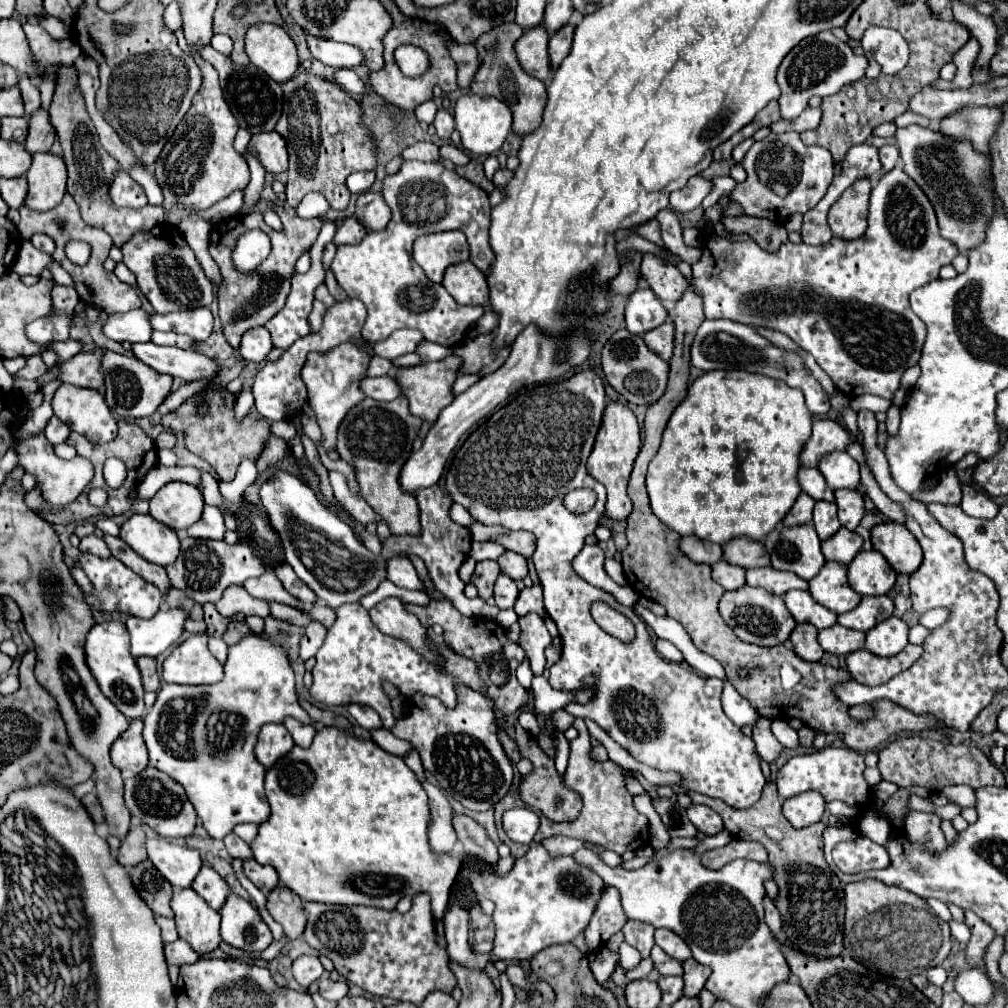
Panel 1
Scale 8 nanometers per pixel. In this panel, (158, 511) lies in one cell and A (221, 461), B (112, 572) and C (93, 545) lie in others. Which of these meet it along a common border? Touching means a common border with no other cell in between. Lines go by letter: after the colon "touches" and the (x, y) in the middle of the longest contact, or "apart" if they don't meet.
A: apart
B: apart
C: apart

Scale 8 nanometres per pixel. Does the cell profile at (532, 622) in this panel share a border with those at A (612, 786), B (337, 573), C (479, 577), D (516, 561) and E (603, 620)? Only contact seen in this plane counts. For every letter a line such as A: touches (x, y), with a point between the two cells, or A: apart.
A: apart
B: apart
C: apart
D: apart
E: apart

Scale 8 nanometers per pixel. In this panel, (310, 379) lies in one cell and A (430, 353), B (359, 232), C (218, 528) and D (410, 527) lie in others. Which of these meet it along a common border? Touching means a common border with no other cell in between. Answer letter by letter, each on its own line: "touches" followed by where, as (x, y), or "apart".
A: apart
B: apart
C: apart
D: touches (344, 420)

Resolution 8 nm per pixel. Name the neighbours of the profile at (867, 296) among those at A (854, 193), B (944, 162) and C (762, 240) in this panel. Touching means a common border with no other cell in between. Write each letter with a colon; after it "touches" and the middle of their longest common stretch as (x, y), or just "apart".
A: touches (866, 221)
B: touches (932, 206)
C: touches (757, 243)

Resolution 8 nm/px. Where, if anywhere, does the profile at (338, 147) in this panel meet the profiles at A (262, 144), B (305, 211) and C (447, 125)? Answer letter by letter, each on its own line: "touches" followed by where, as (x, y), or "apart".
A: touches (286, 148)
B: touches (318, 194)
C: apart

